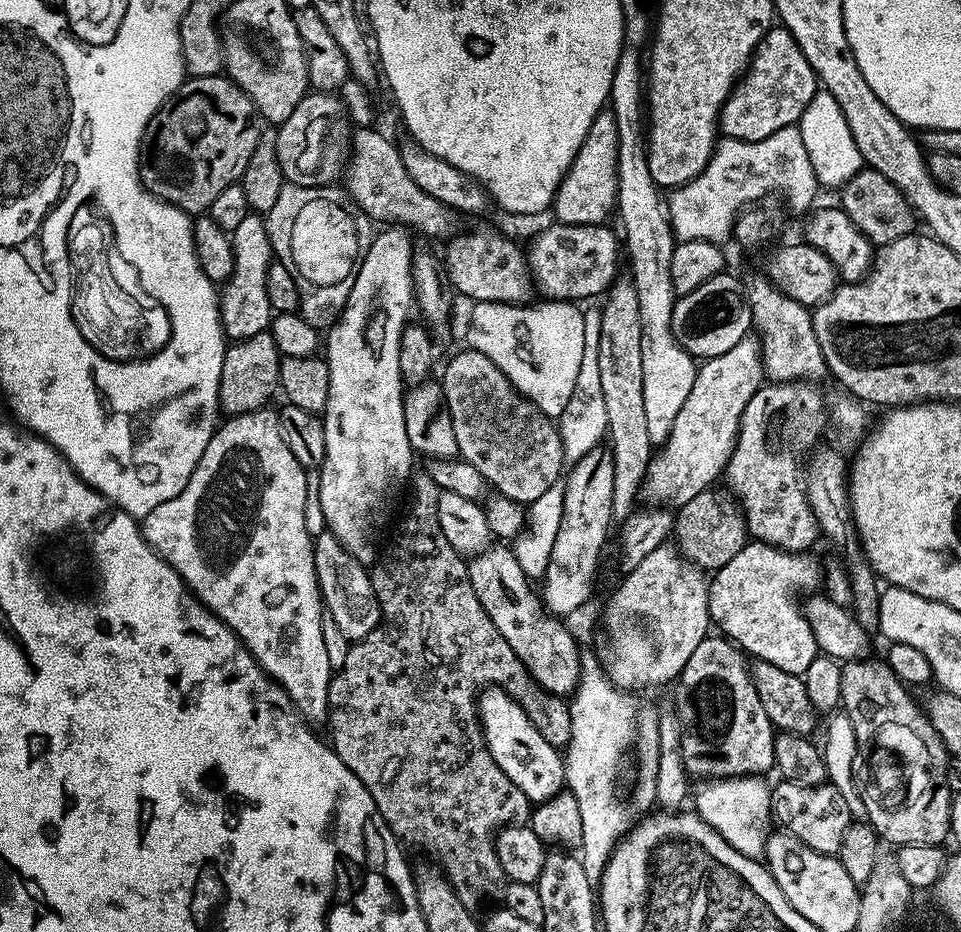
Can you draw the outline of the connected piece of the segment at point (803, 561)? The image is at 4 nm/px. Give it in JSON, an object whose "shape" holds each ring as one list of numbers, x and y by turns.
{"shape":[[749,542,745,544,726,566,715,569,708,585,708,614,713,625,716,624,721,633,727,636,737,648,743,650,749,657,771,662,795,676,803,676,805,670,814,662,818,655,814,630,804,617,801,601,796,601,796,595,803,588,816,590,822,584,822,564,812,557,811,551,783,552,772,544]]}

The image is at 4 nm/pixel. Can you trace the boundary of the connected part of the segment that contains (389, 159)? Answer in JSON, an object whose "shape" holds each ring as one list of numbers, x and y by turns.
{"shape":[[362,126,353,135,354,155,346,166,344,183,355,207,362,209,375,223,401,224,430,238,451,239,458,226,457,213,414,183,404,168,397,145,374,129]]}

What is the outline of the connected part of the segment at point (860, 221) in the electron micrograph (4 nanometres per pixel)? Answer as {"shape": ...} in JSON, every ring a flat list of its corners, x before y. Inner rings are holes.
{"shape":[[861,167,839,189,839,207,844,209,844,213,862,230,865,238,872,241,873,245,889,244,903,236,913,235,915,224,918,224,918,217,912,211,912,205,890,178,878,174,874,168]]}

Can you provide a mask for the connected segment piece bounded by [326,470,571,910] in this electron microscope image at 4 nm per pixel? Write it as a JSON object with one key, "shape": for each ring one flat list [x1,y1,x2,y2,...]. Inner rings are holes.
{"shape":[[426,470,417,471,410,481,410,492,411,488,412,509,409,510,408,517,404,520,404,533,397,538,396,545,385,556,383,553,375,561,370,572,372,585,380,603,382,623,364,640,357,640,351,645,346,657,346,664,342,666,340,672,333,675,328,691,326,728,332,731,332,740,330,739,332,751,338,754,338,758,342,758,342,762,355,774,358,782,362,782,362,786,366,786,370,798,374,798,374,806,378,806,382,818,388,823,388,829,401,841,417,840,422,847,429,848,433,856,431,859,444,871,445,878,448,879,461,902,468,909,477,910,476,908,482,907,487,900,499,901,504,894,506,877,502,870,502,862,498,860,496,853,495,835,497,831,505,826,523,825,530,816,530,801,526,798,526,794,522,794,522,790,518,790,518,786,502,772,498,762,494,762,494,758,486,746,484,731,480,725,478,707,480,694,484,689,493,686,504,689,512,699,517,700,524,707,526,714,542,734,542,738,546,738,546,742,550,742,561,750,567,749,568,743,571,741,571,710,569,701,565,697,554,696,550,692,543,691,540,685,532,679,532,673,518,658,518,654,514,654,514,650,510,650,510,642,506,642,506,638,502,638,498,626,494,626,494,622,490,620,490,614,486,614,486,610,482,606,482,602,478,600,478,594,470,582,465,557,458,555,454,546,450,546,450,542,446,542,446,534,442,534,442,522,438,522,438,498,442,490,436,485,434,478,430,478,430,474]]}

